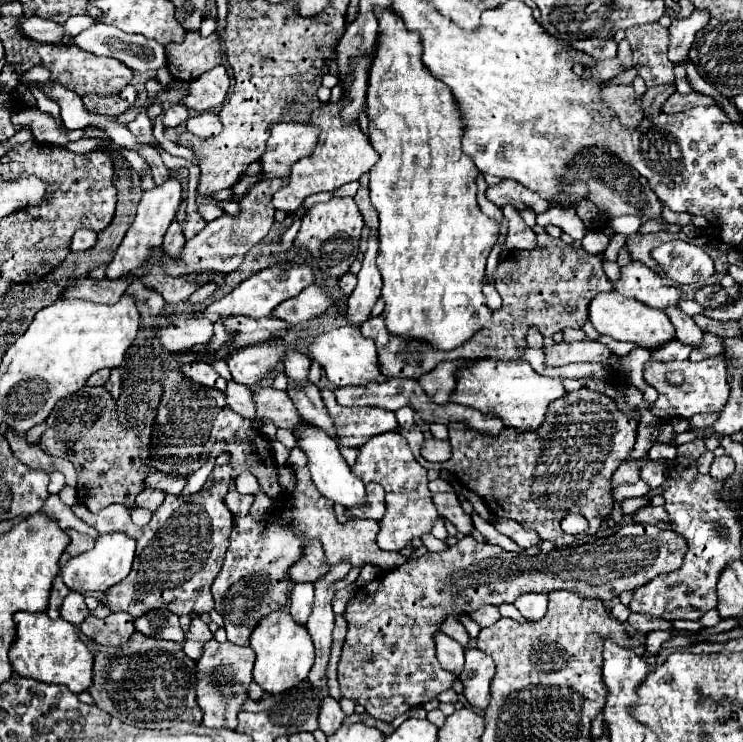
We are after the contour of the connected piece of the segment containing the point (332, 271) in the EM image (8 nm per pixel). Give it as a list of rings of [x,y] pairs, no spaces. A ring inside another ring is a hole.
[[[329,199],[327,203],[317,203],[301,221],[301,229],[295,237],[295,247],[303,247],[317,261],[317,267],[327,275],[327,279],[339,279],[349,271],[359,251],[359,237],[363,231],[363,217],[353,201],[347,199]]]

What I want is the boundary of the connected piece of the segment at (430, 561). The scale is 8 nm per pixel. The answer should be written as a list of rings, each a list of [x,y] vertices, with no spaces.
[[[623,525],[617,533],[605,539],[597,539],[579,547],[555,549],[549,555],[539,553],[537,557],[507,553],[497,545],[479,543],[473,537],[463,537],[453,547],[447,547],[439,553],[427,553],[421,561],[409,559],[405,565],[385,571],[375,581],[359,587],[353,599],[347,603],[343,617],[349,623],[347,639],[343,643],[337,679],[341,685],[341,695],[355,703],[361,703],[367,713],[375,719],[391,723],[397,715],[403,715],[411,707],[423,705],[435,699],[441,691],[449,689],[455,681],[455,675],[439,667],[435,657],[435,633],[441,631],[441,625],[449,615],[469,615],[481,605],[503,605],[513,603],[523,593],[551,593],[557,589],[567,589],[587,599],[611,601],[623,591],[635,591],[657,575],[671,573],[679,569],[687,553],[685,537],[679,537],[675,531],[663,531],[655,525]]]

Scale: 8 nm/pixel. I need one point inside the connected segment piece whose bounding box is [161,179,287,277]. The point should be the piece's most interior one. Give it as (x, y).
(221, 246)

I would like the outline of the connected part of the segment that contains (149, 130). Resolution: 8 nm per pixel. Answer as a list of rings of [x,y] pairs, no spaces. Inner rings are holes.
[[[143,109],[143,113],[137,115],[137,119],[135,119],[133,123],[129,123],[127,127],[129,127],[129,131],[135,135],[138,144],[150,146],[157,141],[155,135],[153,135],[153,125],[151,121],[147,119],[147,115],[145,115],[145,109]]]

